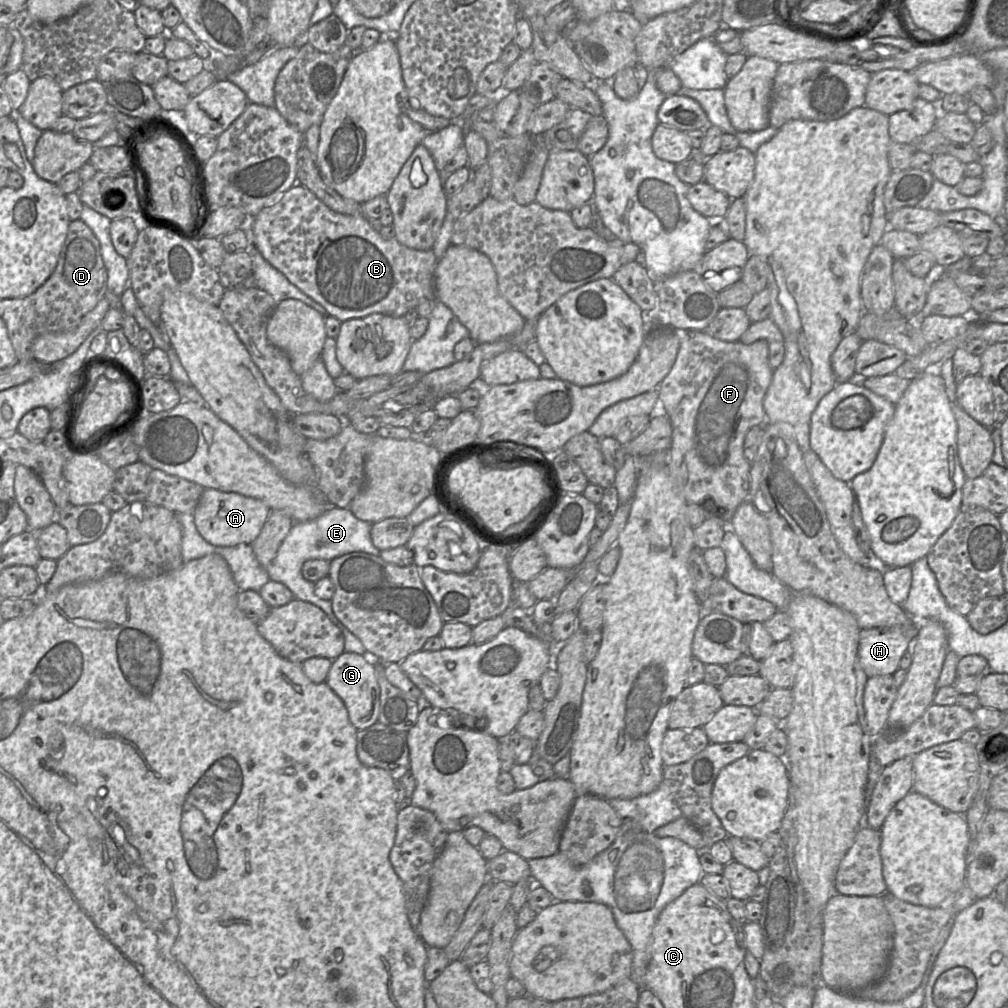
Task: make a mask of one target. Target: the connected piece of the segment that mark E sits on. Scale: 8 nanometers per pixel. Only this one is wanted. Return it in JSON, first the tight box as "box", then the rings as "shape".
{"box":[266,506,380,655],"shape":[[[336,506],[329,508],[317,518],[304,522],[295,522],[279,547],[276,557],[266,569],[269,579],[280,582],[288,587],[293,593],[294,598],[309,602],[326,613],[331,622],[341,630],[344,636],[344,652],[360,655],[366,653],[362,642],[335,616],[331,600],[323,600],[315,595],[314,583],[303,577],[301,569],[303,564],[310,559],[331,561],[336,557],[352,552],[364,552],[375,556],[380,555],[380,550],[373,545],[371,540],[371,525],[372,523],[356,518],[349,508]]]}

